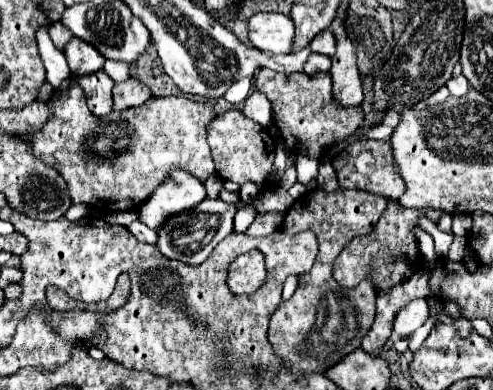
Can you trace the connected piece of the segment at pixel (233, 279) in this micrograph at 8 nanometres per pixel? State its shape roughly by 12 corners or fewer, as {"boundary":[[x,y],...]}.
{"boundary":[[260,250],[238,256],[228,266],[232,294],[254,294],[266,282]]}

